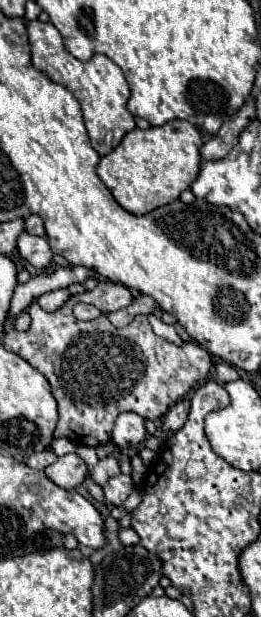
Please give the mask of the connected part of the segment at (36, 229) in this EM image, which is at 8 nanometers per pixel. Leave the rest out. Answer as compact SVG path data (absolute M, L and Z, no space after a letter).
M30 215L30 217L26 219L26 231L28 231L28 233L32 233L32 235L46 237L46 231L44 231L42 217L38 217L38 215Z

